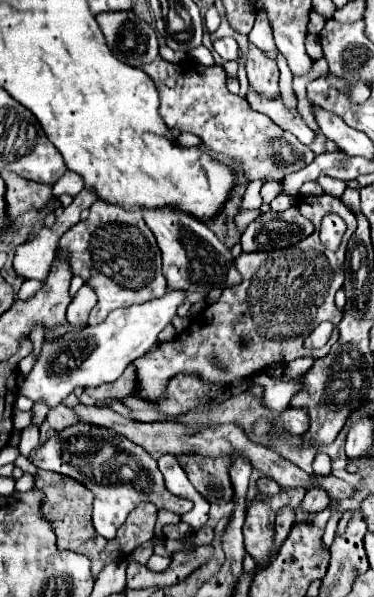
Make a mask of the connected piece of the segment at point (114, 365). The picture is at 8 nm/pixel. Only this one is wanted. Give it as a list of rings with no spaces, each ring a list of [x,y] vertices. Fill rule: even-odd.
[[[171,289],[159,299],[115,309],[107,319],[95,327],[73,329],[57,339],[57,343],[45,343],[43,351],[21,385],[21,393],[33,401],[45,399],[49,407],[55,407],[75,387],[97,387],[117,379],[133,359],[143,357],[155,343],[161,329],[173,321],[177,309],[187,301],[185,291]]]

